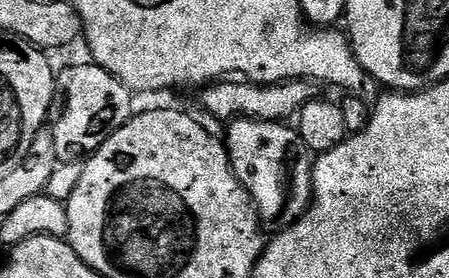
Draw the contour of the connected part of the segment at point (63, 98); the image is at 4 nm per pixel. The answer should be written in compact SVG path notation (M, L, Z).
M86 62L86 64L73 64L62 72L60 69L55 76L55 119L51 124L58 161L77 162L86 154L96 152L100 144L107 142L107 138L111 138L111 134L115 134L115 130L123 127L130 116L134 115L135 107L133 108L132 99L134 100L134 97L129 89L120 80L116 80L110 72L103 70L100 64Z

